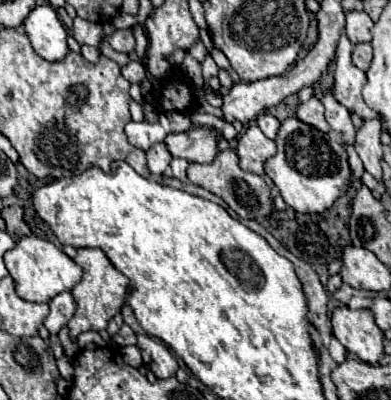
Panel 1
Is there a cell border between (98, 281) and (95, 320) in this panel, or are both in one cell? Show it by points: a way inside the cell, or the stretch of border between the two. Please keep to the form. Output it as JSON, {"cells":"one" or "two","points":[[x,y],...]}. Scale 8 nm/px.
{"cells":"one","points":[[89,314]]}

